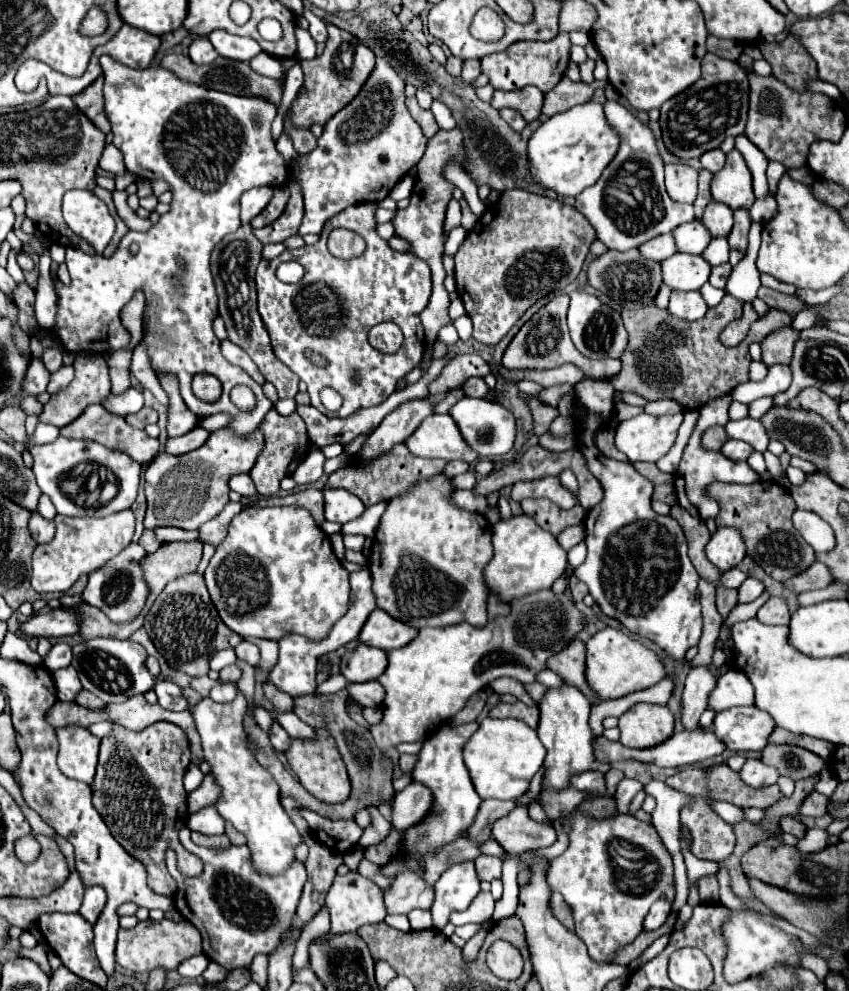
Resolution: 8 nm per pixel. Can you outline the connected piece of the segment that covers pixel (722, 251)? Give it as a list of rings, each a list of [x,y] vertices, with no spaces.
[[[714,238],[708,248],[702,252],[702,258],[710,264],[710,266],[720,266],[720,264],[726,264],[728,262],[728,242],[726,238]]]

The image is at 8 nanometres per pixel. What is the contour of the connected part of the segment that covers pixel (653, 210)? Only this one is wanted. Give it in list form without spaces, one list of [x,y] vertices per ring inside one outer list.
[[[606,102],[604,114],[608,124],[620,136],[620,148],[612,162],[602,172],[600,180],[576,196],[576,208],[596,230],[596,238],[610,250],[638,248],[640,242],[666,234],[672,228],[696,220],[692,204],[676,204],[664,188],[664,164],[656,148],[654,134],[648,126],[640,124],[618,102]]]

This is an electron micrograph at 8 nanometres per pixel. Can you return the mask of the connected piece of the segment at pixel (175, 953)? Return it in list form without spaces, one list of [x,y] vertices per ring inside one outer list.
[[[168,918],[156,922],[156,920],[144,920],[138,922],[134,928],[118,932],[118,944],[116,944],[116,962],[132,972],[150,972],[154,968],[162,968],[166,972],[172,972],[190,956],[202,954],[202,938],[200,932],[186,920],[172,922]]]

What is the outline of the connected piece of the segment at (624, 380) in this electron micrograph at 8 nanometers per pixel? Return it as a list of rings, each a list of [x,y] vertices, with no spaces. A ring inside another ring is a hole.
[[[728,294],[718,306],[708,308],[704,318],[694,322],[680,322],[666,310],[658,310],[652,304],[640,310],[622,310],[622,318],[630,342],[628,350],[624,350],[620,358],[622,370],[616,378],[612,378],[612,386],[618,392],[636,392],[646,400],[674,398],[684,410],[698,410],[708,400],[730,394],[738,384],[748,382],[748,368],[752,362],[748,346],[784,326],[786,318],[792,316],[782,310],[770,310],[766,316],[752,322],[748,336],[734,348],[724,346],[718,338],[734,318],[742,318],[742,302]],[[670,352],[674,358],[670,358]]]

